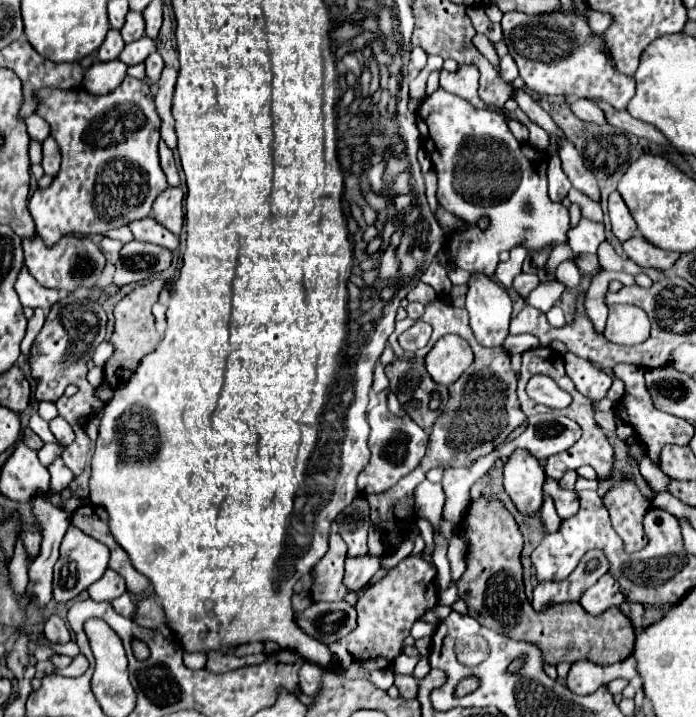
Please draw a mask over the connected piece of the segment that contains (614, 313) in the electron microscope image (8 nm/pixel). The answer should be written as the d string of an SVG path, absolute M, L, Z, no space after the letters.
M609 304L605 338L615 344L633 346L649 336L649 316L643 308L629 304Z

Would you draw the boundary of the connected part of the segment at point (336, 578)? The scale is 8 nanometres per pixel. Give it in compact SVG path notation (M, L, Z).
M339 534L329 536L329 550L313 568L313 584L311 584L311 598L315 602L337 602L349 592L343 586L343 564L347 557L347 545Z

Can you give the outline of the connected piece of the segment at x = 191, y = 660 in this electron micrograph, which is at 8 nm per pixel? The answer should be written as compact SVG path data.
M185 653L183 655L183 662L185 666L193 670L203 669L205 667L207 657L203 653Z

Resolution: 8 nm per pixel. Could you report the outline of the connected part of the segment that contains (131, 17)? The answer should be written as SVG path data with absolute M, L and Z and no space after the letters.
M129 12L127 14L127 22L121 28L123 40L129 44L129 42L139 40L143 34L145 34L145 20L143 20L143 16L139 12Z

